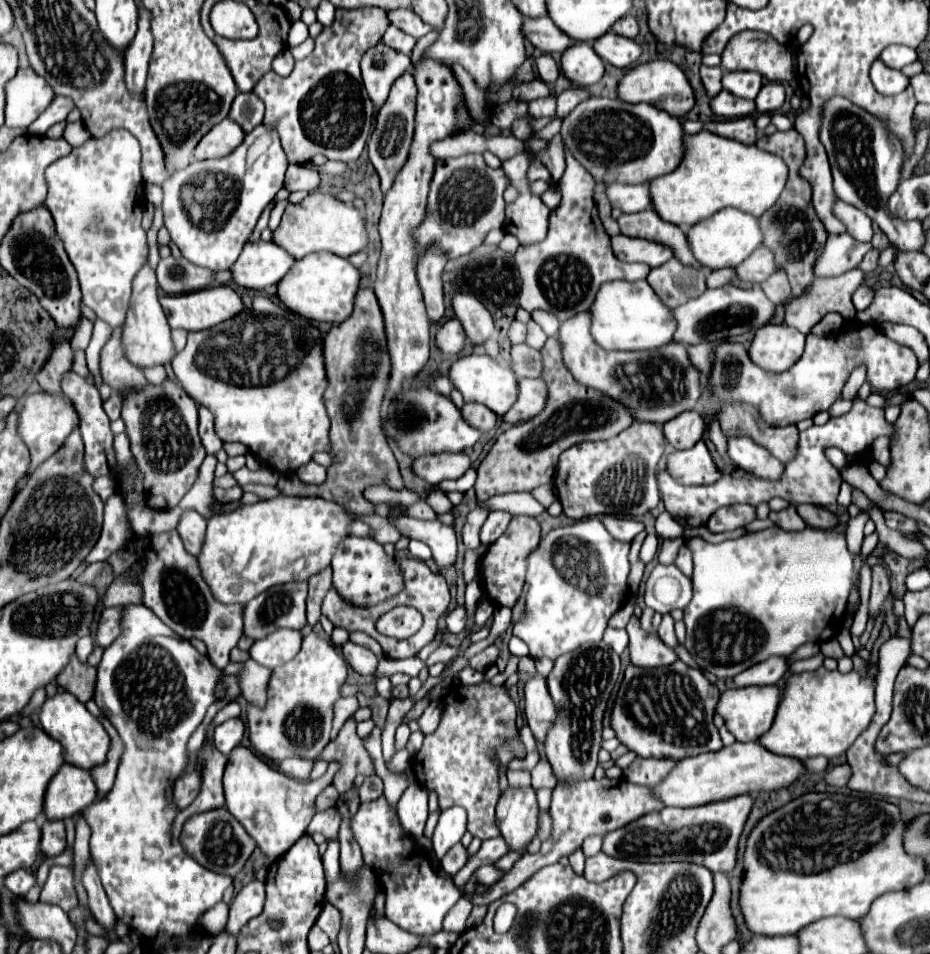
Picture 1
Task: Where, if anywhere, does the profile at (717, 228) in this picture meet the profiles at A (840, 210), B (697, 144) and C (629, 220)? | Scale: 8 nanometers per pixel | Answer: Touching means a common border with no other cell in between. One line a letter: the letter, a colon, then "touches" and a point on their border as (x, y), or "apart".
A: apart
B: touches (722, 209)
C: touches (693, 254)

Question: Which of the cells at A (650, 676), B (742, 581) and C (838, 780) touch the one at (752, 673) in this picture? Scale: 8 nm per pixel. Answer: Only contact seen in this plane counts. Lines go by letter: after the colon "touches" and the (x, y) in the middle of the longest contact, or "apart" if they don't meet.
A: apart
B: touches (758, 663)
C: apart

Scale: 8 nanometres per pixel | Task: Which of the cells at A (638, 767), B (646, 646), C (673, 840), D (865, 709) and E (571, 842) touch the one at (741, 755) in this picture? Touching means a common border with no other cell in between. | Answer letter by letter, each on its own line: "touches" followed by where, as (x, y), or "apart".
A: touches (665, 776)
B: apart
C: touches (706, 803)
D: touches (778, 753)
E: touches (655, 797)

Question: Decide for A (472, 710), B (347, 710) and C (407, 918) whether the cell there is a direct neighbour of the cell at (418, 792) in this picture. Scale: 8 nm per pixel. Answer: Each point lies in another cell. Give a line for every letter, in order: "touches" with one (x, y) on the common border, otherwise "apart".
A: touches (423, 786)
B: apart
C: touches (401, 826)

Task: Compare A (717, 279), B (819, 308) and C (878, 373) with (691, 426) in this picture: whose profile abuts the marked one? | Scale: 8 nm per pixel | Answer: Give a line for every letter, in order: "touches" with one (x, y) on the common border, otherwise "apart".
A: apart
B: apart
C: touches (703, 416)

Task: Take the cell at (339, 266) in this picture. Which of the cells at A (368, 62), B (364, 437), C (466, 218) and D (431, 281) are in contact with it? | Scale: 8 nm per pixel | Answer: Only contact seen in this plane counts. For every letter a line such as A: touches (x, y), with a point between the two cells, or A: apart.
A: apart
B: touches (351, 312)
C: apart
D: apart

